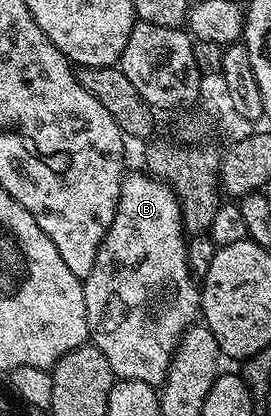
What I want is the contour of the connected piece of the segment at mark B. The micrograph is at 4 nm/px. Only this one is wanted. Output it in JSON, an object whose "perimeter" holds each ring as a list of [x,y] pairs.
{"perimeter":[[[148,172],[126,173],[121,181],[121,195],[109,231],[97,249],[95,266],[83,281],[87,300],[87,324],[92,345],[107,356],[118,379],[143,380],[154,388],[164,382],[173,353],[183,332],[198,321],[201,292],[198,279],[187,260],[187,235],[181,222],[181,206],[166,182]]]}

